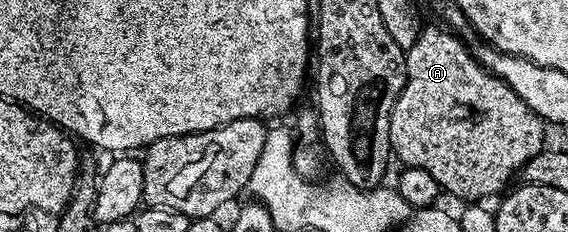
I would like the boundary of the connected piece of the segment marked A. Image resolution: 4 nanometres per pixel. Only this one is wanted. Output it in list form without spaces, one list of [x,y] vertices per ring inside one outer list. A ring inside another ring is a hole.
[[[424,28],[417,43],[406,50],[407,82],[389,115],[391,152],[404,161],[406,168],[429,171],[440,190],[460,197],[460,202],[479,203],[487,199],[483,197],[498,198],[512,184],[511,176],[514,173],[516,176],[530,157],[543,152],[545,122],[519,98],[513,87],[483,68],[475,60],[474,52],[466,49],[454,32],[443,29]]]

